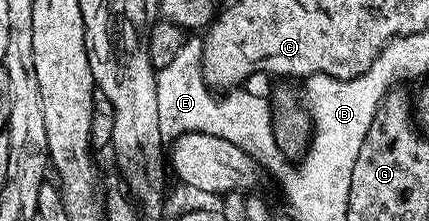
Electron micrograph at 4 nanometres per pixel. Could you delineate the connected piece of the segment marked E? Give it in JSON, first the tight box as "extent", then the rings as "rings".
{"extent":[156,35,230,141],"rings":[[[196,35],[189,36],[178,55],[171,63],[157,70],[156,90],[158,91],[158,119],[160,137],[173,141],[186,133],[204,132],[226,139],[226,121],[230,119],[230,98],[227,95],[214,99],[211,88],[205,83],[202,63],[204,43]]]}

